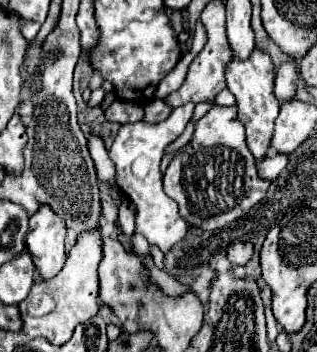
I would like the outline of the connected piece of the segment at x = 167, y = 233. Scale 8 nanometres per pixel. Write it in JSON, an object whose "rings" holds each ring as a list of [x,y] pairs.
{"rings":[[[185,103],[171,111],[171,115],[161,123],[125,123],[119,127],[119,133],[109,149],[109,157],[115,163],[115,181],[117,187],[125,193],[127,199],[135,205],[135,233],[143,235],[151,245],[157,245],[163,253],[185,239],[189,225],[179,215],[179,207],[163,193],[161,185],[161,157],[167,145],[171,145],[185,129],[187,121],[193,117],[193,103]]]}

